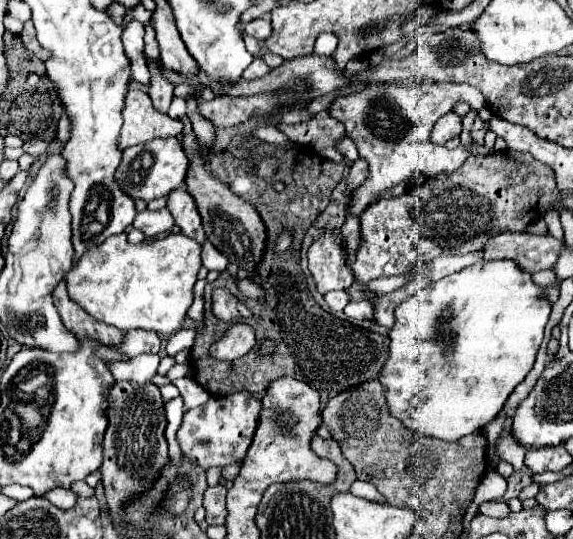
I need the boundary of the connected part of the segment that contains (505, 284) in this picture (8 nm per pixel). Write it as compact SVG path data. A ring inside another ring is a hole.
M496 259L442 277L396 307L396 323L388 333L390 359L380 373L392 415L408 429L444 441L458 441L494 421L508 395L524 381L536 361L552 311L552 303L542 293L544 287L534 283L528 271L520 271L510 259Z

